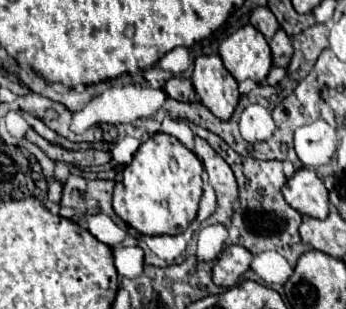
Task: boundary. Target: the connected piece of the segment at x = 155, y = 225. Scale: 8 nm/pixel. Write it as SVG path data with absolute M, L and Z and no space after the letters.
M153 133L141 143L133 161L123 171L121 185L115 185L115 213L141 235L181 235L197 217L203 195L203 163L177 137Z

